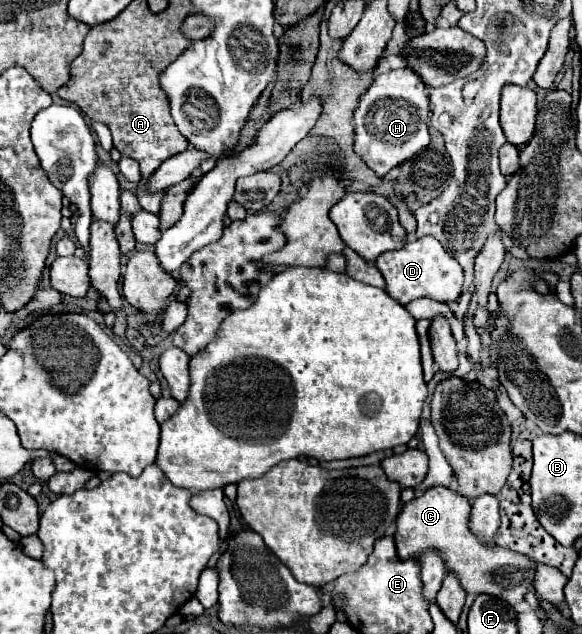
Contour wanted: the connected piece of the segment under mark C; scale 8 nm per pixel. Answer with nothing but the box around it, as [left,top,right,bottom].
[396,487,534,605]

